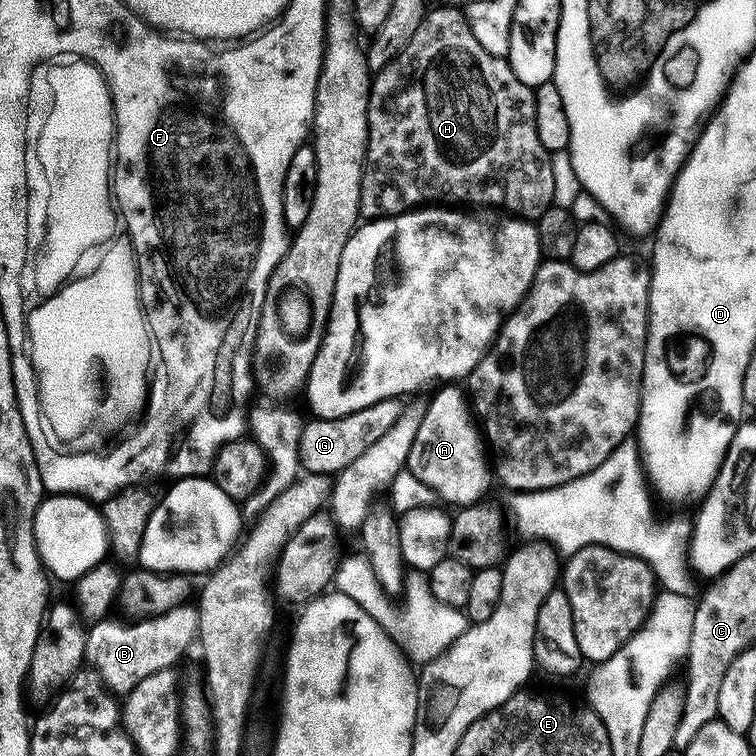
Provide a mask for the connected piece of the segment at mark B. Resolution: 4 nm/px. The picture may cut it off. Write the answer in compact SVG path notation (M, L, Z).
M181 606L178 608L172 608L169 612L167 612L166 614L162 614L161 616L140 618L137 619L135 622L128 623L132 624L115 624L115 622L112 621L112 618L105 618L99 622L93 623L91 627L87 629L88 641L86 642L86 650L84 651L87 663L89 665L92 663L93 666L96 667L97 674L101 676L101 678L99 677L99 679L102 681L103 687L112 694L117 694L116 692L121 692L121 694L130 693L134 690L136 686L138 686L140 682L142 682L144 678L149 678L150 674L156 674L159 671L166 671L168 669L171 669L173 665L175 665L175 660L178 659L179 656L182 655L183 652L191 646L192 639L195 641L198 636L198 612L197 609L192 606Z

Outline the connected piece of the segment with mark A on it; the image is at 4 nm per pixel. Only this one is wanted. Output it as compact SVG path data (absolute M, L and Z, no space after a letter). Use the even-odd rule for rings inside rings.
M460 386L441 387L444 389L432 401L427 402L422 424L418 427L418 434L414 434L414 442L410 446L406 468L414 474L414 478L418 478L418 482L425 484L437 497L442 496L446 503L467 506L485 499L488 476L490 480L490 460L486 455L486 440L474 419L469 397L463 387L456 387Z

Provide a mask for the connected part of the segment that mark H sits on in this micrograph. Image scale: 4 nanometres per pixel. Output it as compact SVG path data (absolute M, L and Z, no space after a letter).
M436 8L425 11L424 21L418 26L418 30L414 30L414 38L404 40L402 46L404 49L381 70L380 73L373 75L370 80L370 91L368 94L368 149L364 155L364 173L360 179L360 215L365 221L374 220L385 216L394 216L402 212L410 212L421 206L432 206L437 202L455 202L460 206L468 206L464 204L501 204L506 211L512 212L513 217L523 218L529 222L536 222L549 207L553 205L554 198L554 170L552 169L552 156L542 146L542 142L538 142L538 130L536 129L536 93L533 89L528 88L522 82L518 82L518 78L514 74L514 70L502 56L495 56L486 50L482 50L482 46L478 46L478 38L474 38L474 30L470 30L468 19L464 16L463 11L456 8Z

